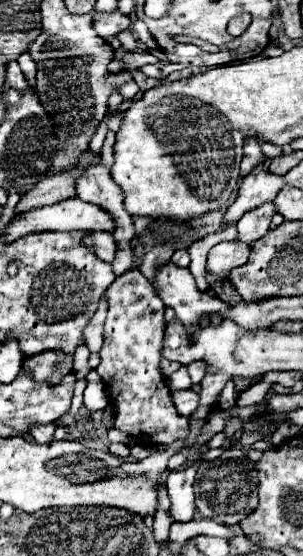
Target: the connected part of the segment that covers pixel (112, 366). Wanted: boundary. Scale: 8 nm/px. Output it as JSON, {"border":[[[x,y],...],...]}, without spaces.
{"border":[[[127,271],[125,275],[117,277],[113,285],[107,289],[109,297],[109,311],[105,321],[105,343],[101,349],[101,365],[95,369],[101,379],[105,381],[111,405],[115,407],[115,427],[119,431],[125,431],[137,439],[141,439],[145,445],[171,445],[177,439],[187,441],[189,437],[189,419],[181,417],[171,401],[171,391],[165,383],[165,377],[159,371],[161,361],[161,345],[163,345],[163,329],[165,329],[165,305],[153,291],[153,285],[147,277],[143,277],[139,271]]]}

